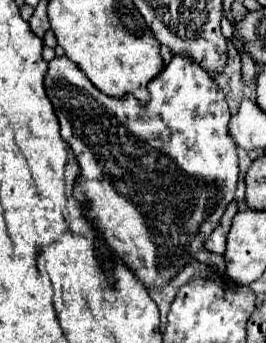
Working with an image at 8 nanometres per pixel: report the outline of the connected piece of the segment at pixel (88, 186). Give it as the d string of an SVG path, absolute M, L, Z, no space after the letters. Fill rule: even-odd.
M175 54L173 60L167 64L165 72L159 78L155 78L155 82L151 82L151 86L149 86L151 100L149 100L147 106L139 104L139 100L135 100L131 96L127 96L127 98L107 98L103 92L99 92L99 90L95 90L95 86L91 86L91 82L83 76L83 72L67 56L53 58L49 62L49 70L47 70L47 76L45 76L45 88L47 88L47 94L53 102L59 124L61 124L61 138L73 148L73 152L77 156L77 162L81 166L81 176L77 178L75 196L87 204L89 218L95 222L97 230L105 238L103 254L117 254L125 262L125 266L129 266L133 270L133 274L137 274L137 278L145 284L145 288L155 290L155 288L165 286L177 272L181 272L181 268L187 262L191 262L191 256L203 248L205 240L217 228L225 208L233 202L233 196L235 196L239 166L237 166L235 142L231 140L231 134L229 134L229 128L227 128L231 114L229 114L229 106L225 102L225 96L223 96L221 88L213 82L211 74L205 68L201 68L191 56L179 56L179 54Z

